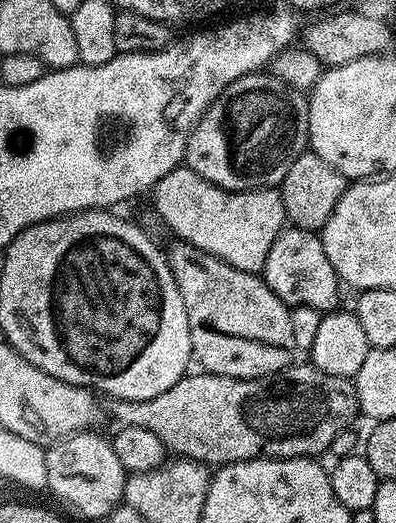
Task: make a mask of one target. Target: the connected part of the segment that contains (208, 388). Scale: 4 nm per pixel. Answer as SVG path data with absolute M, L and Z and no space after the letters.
M293 365L287 367L285 371L280 371L276 375L269 375L267 379L235 379L225 375L209 375L207 373L189 373L184 378L178 380L166 393L158 393L158 397L150 397L142 401L130 401L129 399L109 398L106 403L106 411L117 419L120 427L137 427L138 429L150 429L150 433L155 433L161 438L165 448L173 456L186 459L196 459L205 465L223 465L225 463L237 463L247 459L306 459L309 457L320 457L323 451L327 452L331 448L334 437L338 437L340 431L349 426L352 418L357 418L358 404L356 402L356 385L352 379L334 377L330 373L322 373L317 367L305 365Z

